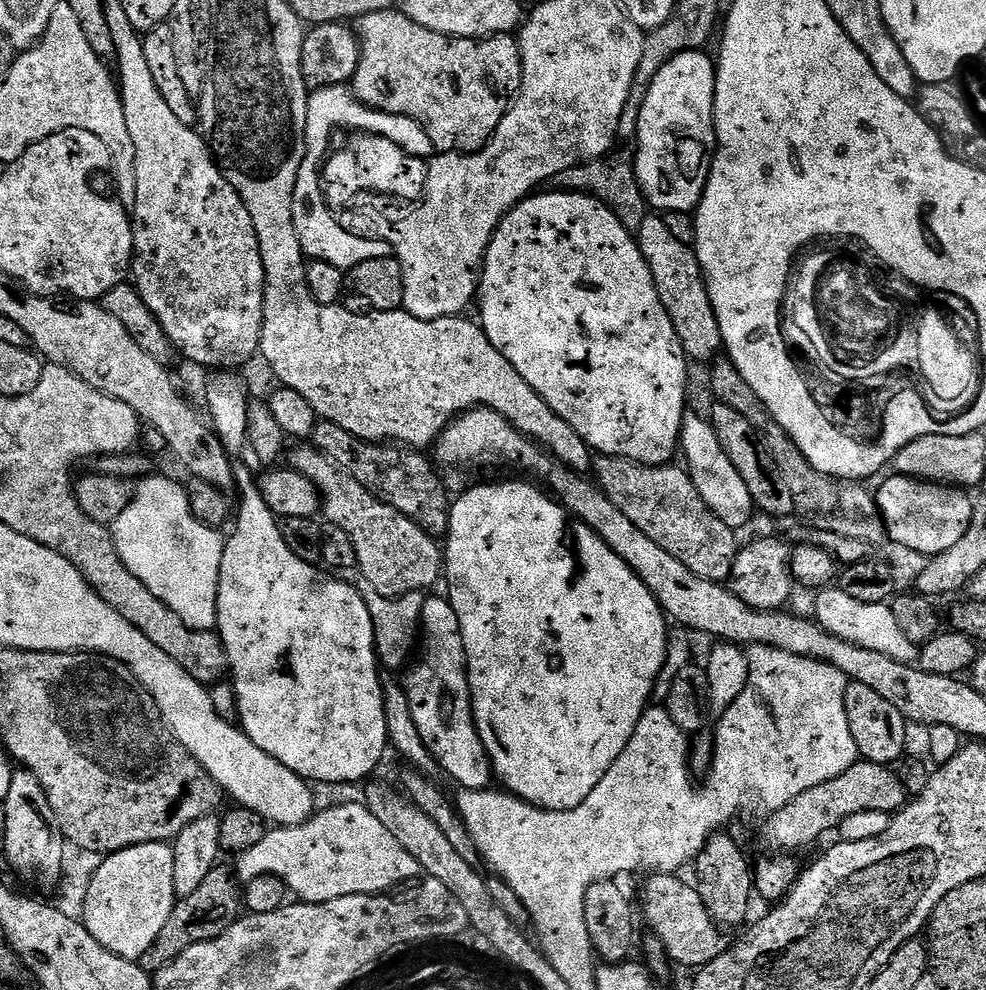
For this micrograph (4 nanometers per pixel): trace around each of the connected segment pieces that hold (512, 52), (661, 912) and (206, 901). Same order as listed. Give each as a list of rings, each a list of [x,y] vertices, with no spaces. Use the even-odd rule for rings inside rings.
[[[400,10],[361,16],[355,21],[354,31],[360,40],[360,61],[350,81],[352,95],[376,112],[405,116],[418,122],[437,153],[479,152],[498,130],[516,93],[520,91],[524,75],[520,46],[515,35],[489,36],[486,40],[460,40],[456,36],[434,34],[434,30],[418,26],[418,22]]]
[[[652,874],[647,877],[649,880],[644,884],[644,918],[652,927],[651,932],[655,939],[660,940],[664,946],[664,953],[673,965],[681,964],[684,968],[699,970],[705,964],[714,962],[724,951],[729,948],[729,941],[724,941],[725,933],[719,924],[715,924],[702,902],[702,898],[697,894],[695,887],[688,884],[676,874]]]
[[[223,866],[212,868],[210,874],[206,874],[206,882],[202,882],[194,894],[177,899],[170,918],[166,918],[166,926],[162,926],[158,938],[154,938],[154,946],[150,946],[138,962],[143,972],[155,974],[174,962],[178,954],[190,950],[190,946],[218,938],[238,919],[242,912],[242,888],[237,877],[229,869],[228,872]]]

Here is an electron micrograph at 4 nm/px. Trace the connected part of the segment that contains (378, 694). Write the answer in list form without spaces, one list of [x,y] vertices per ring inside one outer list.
[[[237,463],[236,488],[241,492],[240,509],[235,509],[234,523],[231,525],[233,536],[230,535],[224,542],[222,554],[222,566],[218,578],[218,614],[216,615],[216,628],[220,641],[224,643],[224,649],[228,655],[230,669],[230,683],[236,691],[238,698],[238,710],[240,711],[239,727],[270,758],[282,762],[294,774],[302,779],[316,784],[356,784],[359,780],[367,781],[372,771],[380,764],[384,751],[389,751],[390,745],[386,734],[386,710],[384,709],[384,685],[382,683],[382,668],[377,663],[374,624],[371,622],[371,614],[367,610],[366,602],[355,583],[347,584],[344,580],[335,580],[335,575],[321,570],[310,562],[302,562],[290,546],[282,538],[280,520],[266,506],[266,498],[262,498],[257,477],[252,477],[252,472],[246,465]]]

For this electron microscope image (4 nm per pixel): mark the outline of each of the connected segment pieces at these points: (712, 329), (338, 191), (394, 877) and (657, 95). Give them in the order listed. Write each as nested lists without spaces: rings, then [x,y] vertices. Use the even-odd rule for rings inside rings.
[[[660,214],[647,216],[634,235],[642,250],[642,258],[646,258],[650,266],[650,274],[662,298],[662,306],[666,306],[674,322],[674,330],[682,342],[684,355],[692,362],[711,362],[717,359],[721,355],[724,339],[720,323],[714,314],[714,306],[710,302],[708,287],[704,284],[704,271],[700,269],[695,251],[674,238],[674,233],[667,228],[664,217]]]
[[[340,130],[332,131],[333,140],[325,141],[321,151],[321,159],[316,163],[315,177],[316,188],[319,189],[320,203],[328,213],[328,220],[344,232],[344,236],[352,236],[352,240],[365,240],[367,244],[380,244],[374,238],[366,238],[362,234],[354,234],[344,228],[343,223],[352,218],[350,209],[354,204],[363,204],[364,194],[368,190],[376,190],[378,198],[401,195],[404,183],[409,180],[416,190],[423,190],[428,177],[428,160],[422,157],[412,157],[402,146],[390,142],[382,136],[357,134],[352,143],[352,148],[340,154]]]
[[[344,804],[341,808],[326,813],[324,820],[325,842],[345,844],[348,848],[312,848],[313,825],[311,823],[276,826],[265,831],[262,842],[258,842],[258,846],[241,852],[235,857],[235,875],[244,882],[259,876],[277,876],[297,901],[306,904],[321,904],[343,896],[384,894],[392,890],[388,888],[394,887],[395,884],[400,884],[403,880],[412,880],[415,876],[421,875],[420,863],[414,858],[410,858],[410,854],[406,854],[406,850],[402,850],[402,846],[398,846],[394,834],[390,834],[390,830],[386,830],[386,826],[382,826],[382,822],[378,822],[378,818],[371,816],[367,807],[360,806],[357,812],[352,812],[351,806]]]
[[[704,50],[680,52],[670,58],[670,62],[666,62],[666,66],[654,74],[654,82],[650,82],[638,114],[638,126],[634,133],[636,177],[649,205],[661,213],[695,213],[712,169],[712,157],[716,155],[716,66],[713,57],[708,57],[706,53]]]

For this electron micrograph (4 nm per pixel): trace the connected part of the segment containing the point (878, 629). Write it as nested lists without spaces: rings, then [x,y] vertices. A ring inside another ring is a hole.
[[[829,586],[817,591],[815,623],[825,628],[830,634],[842,638],[846,642],[854,642],[854,646],[866,646],[866,650],[875,650],[878,654],[886,654],[886,658],[894,658],[903,664],[915,665],[918,660],[918,645],[910,642],[902,629],[898,627],[891,607],[888,604],[867,604],[850,598],[839,586]]]

